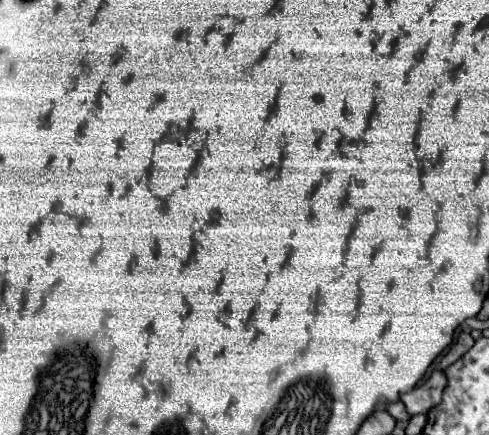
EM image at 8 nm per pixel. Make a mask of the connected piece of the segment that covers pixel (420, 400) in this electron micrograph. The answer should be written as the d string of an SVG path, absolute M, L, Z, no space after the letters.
M434 371L424 385L418 385L410 393L404 393L404 397L400 397L400 399L404 401L408 413L410 415L428 413L436 403L440 403L446 381L448 379L446 379L444 371Z

